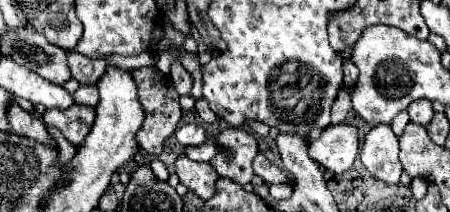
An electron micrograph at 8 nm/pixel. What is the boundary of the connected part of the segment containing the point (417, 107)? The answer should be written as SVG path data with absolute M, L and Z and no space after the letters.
M418 99L418 101L410 103L408 113L410 113L410 121L418 123L418 125L428 125L430 119L432 119L432 115L434 115L432 103L428 99Z

